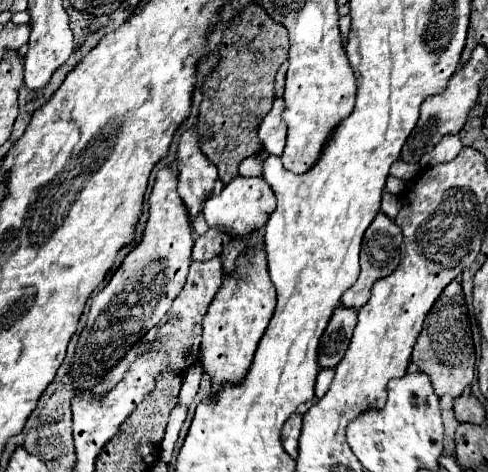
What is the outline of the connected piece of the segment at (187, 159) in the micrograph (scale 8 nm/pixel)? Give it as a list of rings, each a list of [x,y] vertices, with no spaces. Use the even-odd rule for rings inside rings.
[[[197,127],[187,129],[179,141],[179,195],[187,205],[189,213],[195,215],[195,209],[201,209],[211,185],[217,181],[215,165],[199,149]]]

